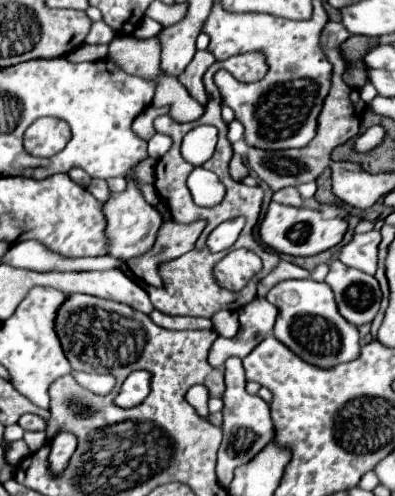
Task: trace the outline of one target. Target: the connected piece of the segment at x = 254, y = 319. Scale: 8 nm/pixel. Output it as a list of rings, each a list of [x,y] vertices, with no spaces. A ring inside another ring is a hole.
[[[253,299],[251,303],[247,303],[243,309],[239,309],[241,329],[237,337],[233,339],[217,337],[209,349],[209,365],[219,369],[231,355],[235,357],[249,355],[265,337],[273,333],[275,317],[277,307],[271,305],[267,299]]]

